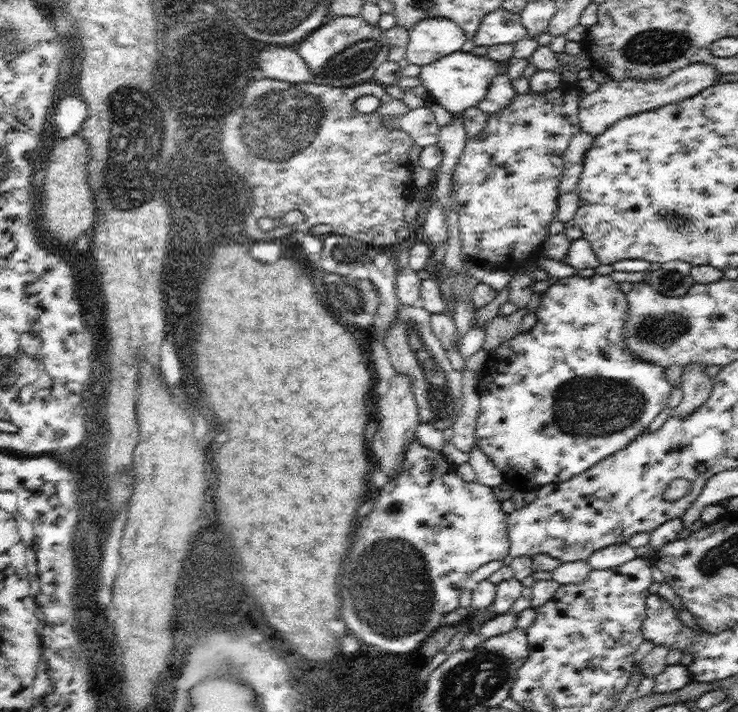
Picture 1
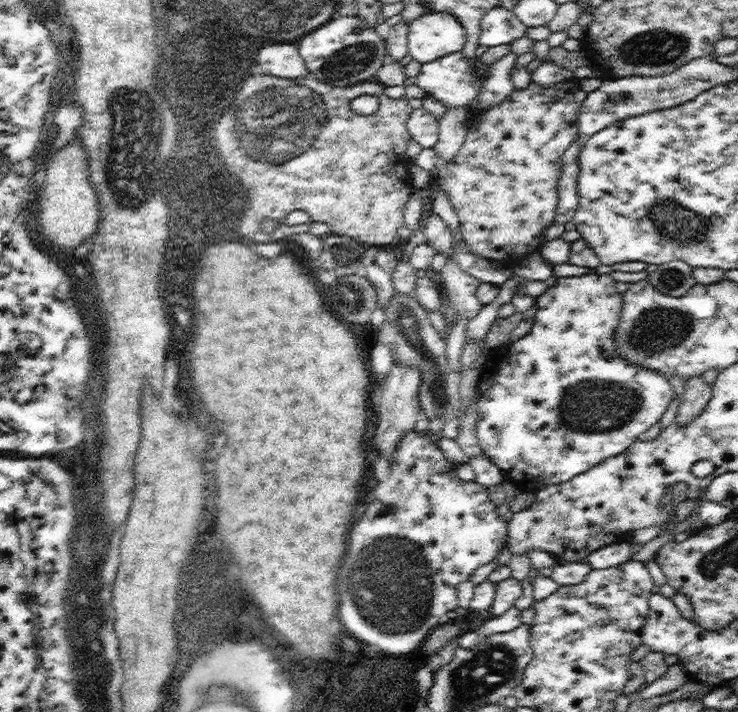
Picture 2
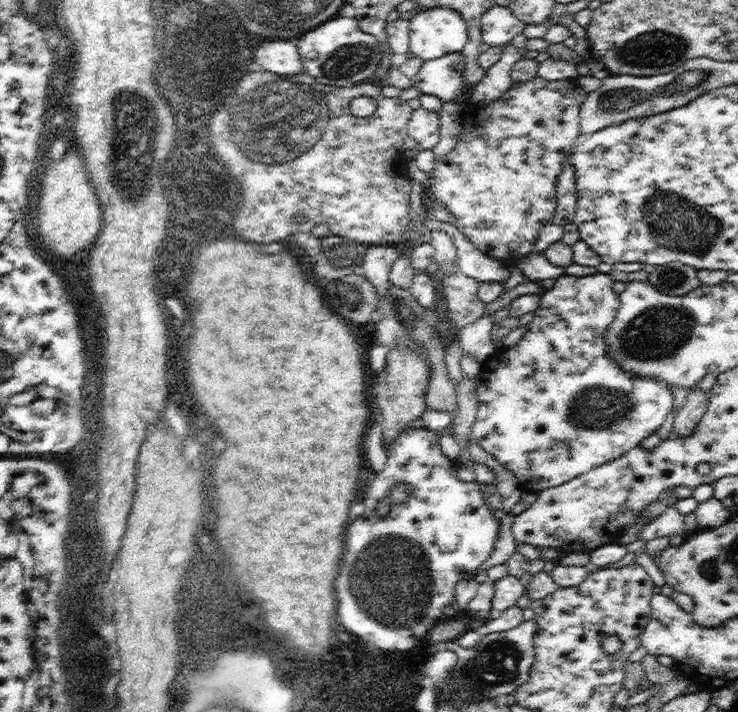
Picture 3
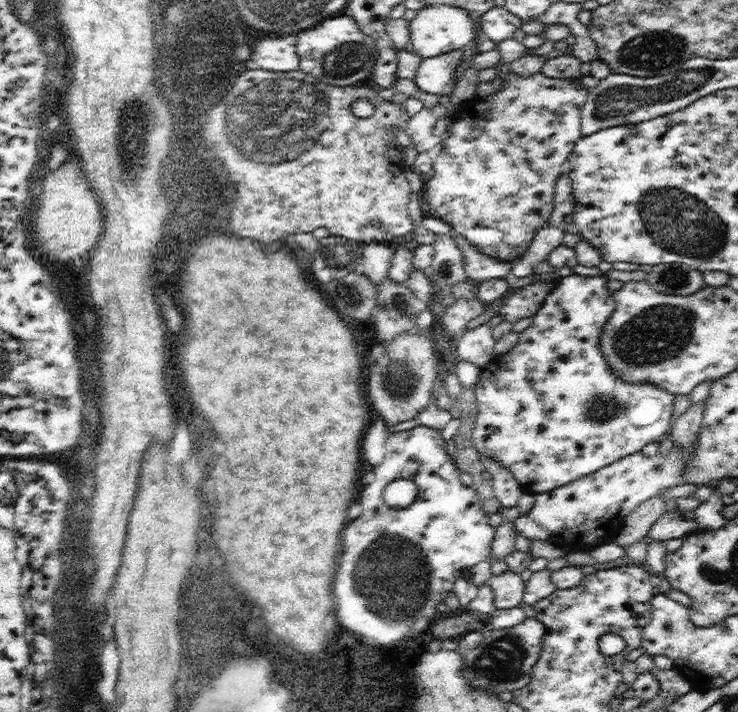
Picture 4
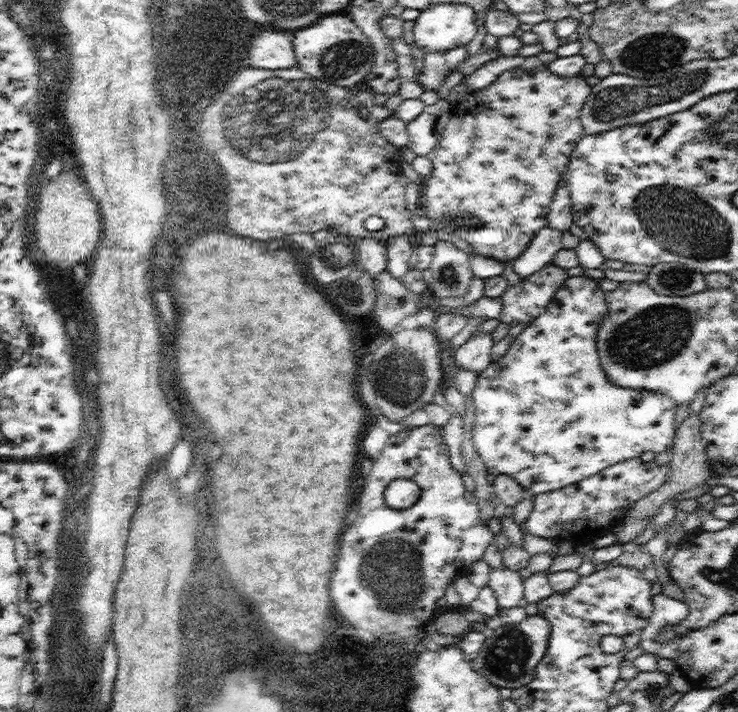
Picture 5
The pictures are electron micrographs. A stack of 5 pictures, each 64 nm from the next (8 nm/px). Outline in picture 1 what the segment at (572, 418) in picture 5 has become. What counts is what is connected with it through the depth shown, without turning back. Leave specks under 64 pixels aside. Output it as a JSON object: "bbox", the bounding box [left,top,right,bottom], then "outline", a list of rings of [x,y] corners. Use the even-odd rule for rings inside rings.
{"bbox":[475,276,671,490],"outline":[[[569,276],[551,284],[535,310],[537,322],[525,332],[499,344],[477,380],[479,414],[475,438],[481,452],[501,472],[503,482],[517,490],[539,490],[545,484],[565,482],[593,464],[627,448],[667,406],[671,384],[659,364],[639,360],[625,346],[627,298],[609,276]]]}

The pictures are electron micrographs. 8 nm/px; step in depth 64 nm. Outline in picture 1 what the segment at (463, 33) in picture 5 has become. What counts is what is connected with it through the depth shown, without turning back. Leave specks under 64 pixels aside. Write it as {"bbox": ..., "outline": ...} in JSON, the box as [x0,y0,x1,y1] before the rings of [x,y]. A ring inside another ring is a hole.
{"bbox":[405,18,465,66],"outline":[[[427,18],[417,22],[409,32],[409,46],[405,52],[405,64],[427,66],[443,56],[449,56],[465,48],[465,34],[457,24],[445,18]]]}

